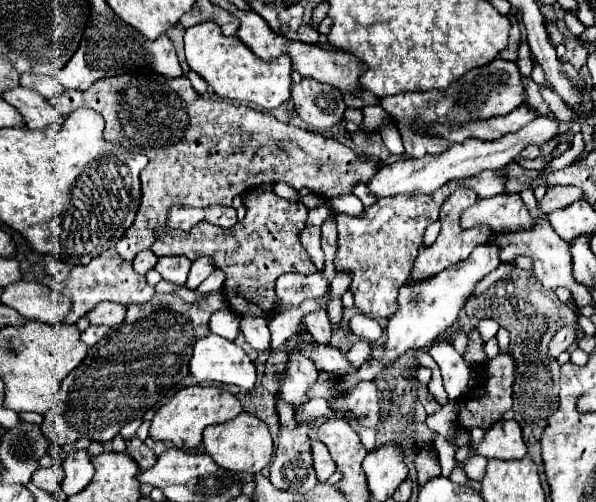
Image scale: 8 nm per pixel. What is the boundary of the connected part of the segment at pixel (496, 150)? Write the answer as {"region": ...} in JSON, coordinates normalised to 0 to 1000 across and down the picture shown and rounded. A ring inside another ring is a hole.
{"region":[[[904,231],[894,243],[888,243],[884,251],[871,255],[867,263],[854,263],[854,267],[834,275],[834,279],[824,279],[824,283],[780,279],[773,287],[753,291],[743,307],[733,307],[733,311],[686,315],[686,319],[669,319],[656,331],[643,331],[639,343],[633,343],[633,351],[626,351],[619,378],[633,394],[649,394],[649,390],[666,390],[666,386],[693,386],[700,378],[730,382],[733,375],[740,375],[753,359],[787,355],[787,351],[797,351],[810,339],[837,339],[847,327],[857,327],[881,291],[888,291],[888,287],[911,291],[911,287],[918,287],[918,283],[938,275],[938,271],[941,271],[938,243],[928,231]]]}

